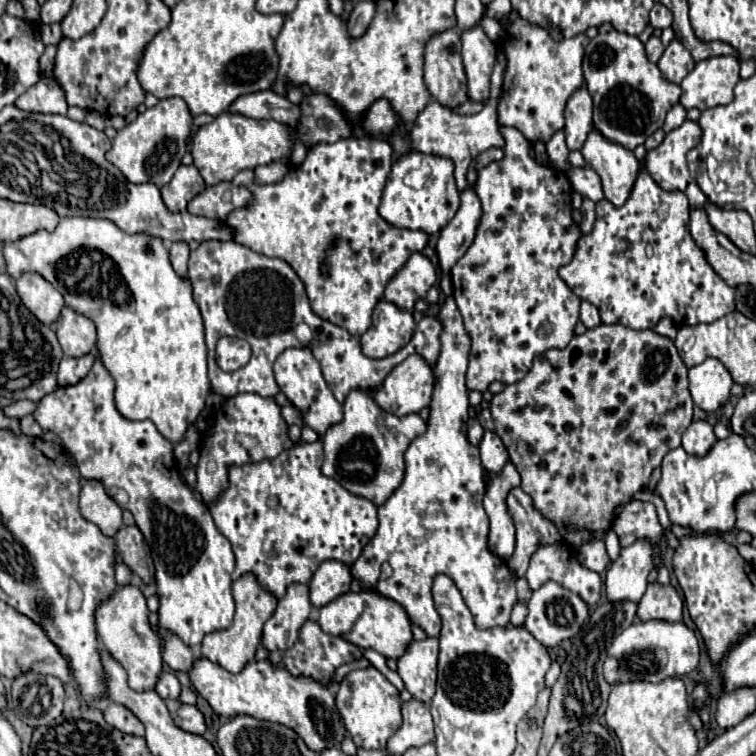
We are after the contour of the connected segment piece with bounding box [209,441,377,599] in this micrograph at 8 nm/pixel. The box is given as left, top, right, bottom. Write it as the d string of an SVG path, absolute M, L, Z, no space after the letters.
M315 441L293 445L269 461L249 463L241 467L235 465L229 469L227 491L221 493L209 505L209 509L217 529L233 545L237 559L233 579L239 579L243 573L255 573L259 583L279 599L285 595L287 585L309 583L321 561L335 559L353 565L353 561L361 555L363 547L377 531L377 507L369 499L349 493L331 477L325 477L321 473L321 463L323 445L321 441Z

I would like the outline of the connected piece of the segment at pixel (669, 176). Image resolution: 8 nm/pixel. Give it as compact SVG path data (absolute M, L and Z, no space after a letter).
M687 119L681 127L667 133L657 149L647 153L645 167L661 189L685 191L685 187L691 183L685 155L699 141L701 141L699 123Z

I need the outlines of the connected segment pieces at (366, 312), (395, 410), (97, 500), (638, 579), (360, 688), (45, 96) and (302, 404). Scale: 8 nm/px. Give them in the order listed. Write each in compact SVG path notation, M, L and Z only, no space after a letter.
M347 137L347 139L339 139L337 143L317 143L313 145L309 151L307 151L307 159L303 161L303 165L299 167L289 167L287 175L277 181L277 183L269 183L269 185L257 185L253 179L251 179L251 171L241 171L237 177L233 177L233 185L243 185L247 187L251 193L253 193L253 201L251 205L243 207L243 209L237 209L235 213L231 213L227 217L227 225L235 229L235 241L249 247L251 251L255 253L263 253L267 257L279 257L279 259L285 259L293 269L295 273L301 277L301 281L305 283L305 289L307 289L307 295L309 295L309 303L311 303L311 309L325 321L331 321L333 325L339 325L343 329L347 329L351 335L355 337L361 337L369 325L371 325L371 315L373 315L373 309L375 305L379 303L379 299L383 297L383 291L385 291L385 285L389 283L389 279L405 265L405 261L409 259L411 253L415 251L423 251L423 247L427 245L427 239L429 235L425 231L411 231L411 229L399 229L399 227L393 227L389 225L381 215L379 215L379 201L381 201L381 193L383 193L383 187L385 187L385 181L387 181L387 175L391 171L391 165L393 165L393 147L389 145L387 139L381 139L381 137Z
M409 355L387 375L383 387L377 387L375 399L385 411L397 417L419 413L431 403L433 383L433 365L421 355Z
M97 479L83 483L79 509L87 521L95 523L109 537L113 537L123 525L121 507L107 495L105 487Z
M663 533L659 541L637 539L633 545L621 549L617 561L607 569L605 589L609 601L639 601L647 589L647 575L655 567L655 557L659 557L667 547L667 535Z
M375 667L351 671L337 689L335 705L337 705L337 711L341 713L341 721L347 733L351 735L353 743L363 749L383 749L387 739L401 725L399 691Z
M43 77L33 87L29 87L21 97L17 97L15 105L31 113L67 113L65 91L57 83L57 79L49 77Z
M311 347L285 349L281 353L281 357L277 357L277 361L273 365L273 373L275 373L275 381L281 387L281 391L301 411L303 421L305 421L307 427L311 427L313 431L317 431L319 435L323 435L331 425L335 425L335 423L341 421L343 407L333 397L331 389L327 387L327 383L325 383L325 379L321 375L321 369L319 369L319 361L311 353Z

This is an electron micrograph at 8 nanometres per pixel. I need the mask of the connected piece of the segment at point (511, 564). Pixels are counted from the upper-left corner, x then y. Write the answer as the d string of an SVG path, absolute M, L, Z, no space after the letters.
M521 487L511 489L505 503L517 531L515 553L513 557L509 557L507 567L515 577L523 577L533 551L539 545L563 541L563 537L559 535L559 529L553 525L553 521L549 521L535 509L533 499Z

